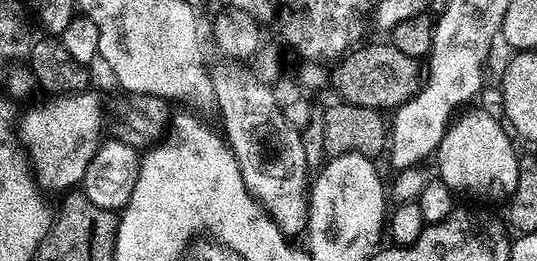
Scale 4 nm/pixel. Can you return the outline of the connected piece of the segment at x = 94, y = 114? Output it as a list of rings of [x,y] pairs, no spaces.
[[[88,89],[79,94],[51,97],[44,107],[35,107],[24,115],[22,112],[17,129],[44,192],[63,193],[78,188],[100,144],[104,142],[103,103],[93,91]]]

